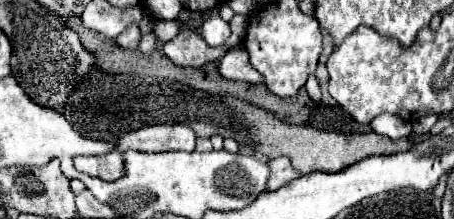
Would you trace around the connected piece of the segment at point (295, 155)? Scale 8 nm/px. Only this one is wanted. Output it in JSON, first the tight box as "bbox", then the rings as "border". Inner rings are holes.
{"bbox":[237,104,411,174],"border":[[[237,104],[237,114],[247,114],[253,118],[247,118],[249,128],[253,128],[253,140],[257,140],[257,152],[265,154],[267,158],[287,156],[293,164],[293,168],[299,174],[307,174],[309,170],[325,170],[325,172],[337,172],[347,168],[349,164],[363,160],[367,156],[377,154],[395,154],[411,148],[411,144],[403,138],[399,142],[393,142],[387,136],[369,132],[369,134],[339,134],[339,132],[325,132],[315,130],[311,126],[293,126],[277,120],[267,110],[261,110],[251,104]],[[259,116],[259,118],[257,118]],[[263,124],[263,126],[261,126]]]}

